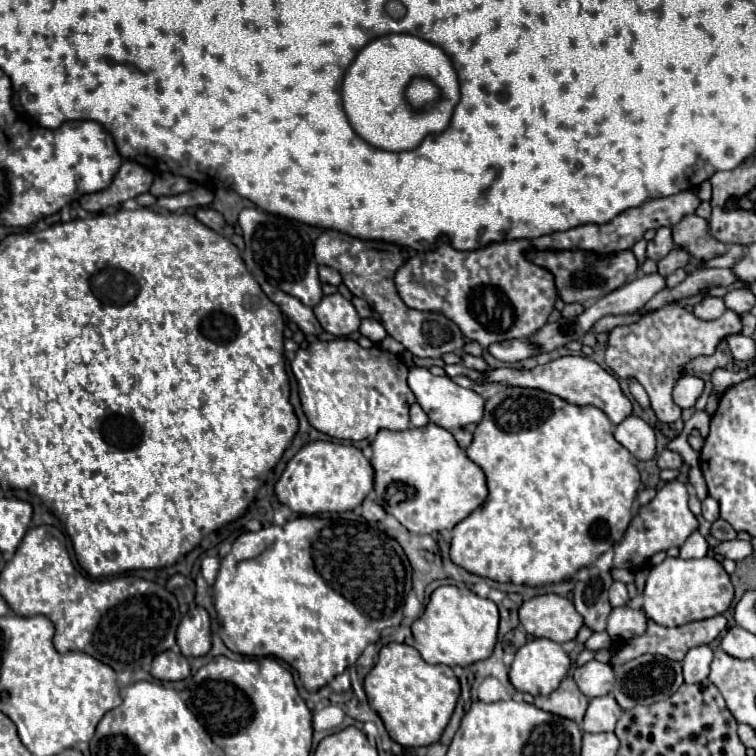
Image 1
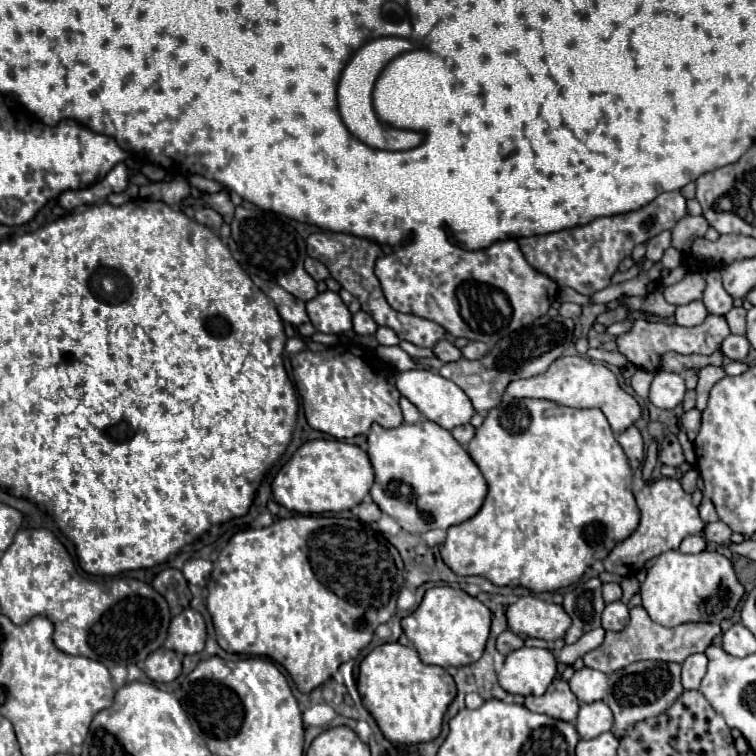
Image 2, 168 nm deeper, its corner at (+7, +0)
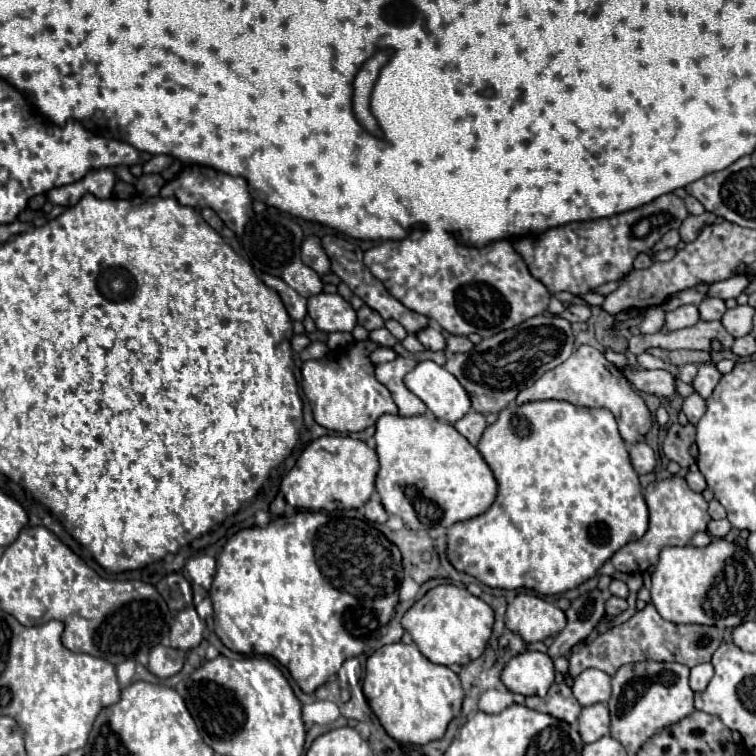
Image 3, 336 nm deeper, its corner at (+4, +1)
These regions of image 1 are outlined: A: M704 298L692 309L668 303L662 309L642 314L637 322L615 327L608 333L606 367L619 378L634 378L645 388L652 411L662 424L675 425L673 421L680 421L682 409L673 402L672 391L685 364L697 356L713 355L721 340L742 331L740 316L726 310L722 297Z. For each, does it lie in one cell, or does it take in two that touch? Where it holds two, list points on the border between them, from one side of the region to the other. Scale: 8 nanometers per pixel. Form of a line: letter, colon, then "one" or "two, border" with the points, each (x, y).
A: two, border (691, 309), (696, 316), (703, 319), (716, 318), (726, 310)

